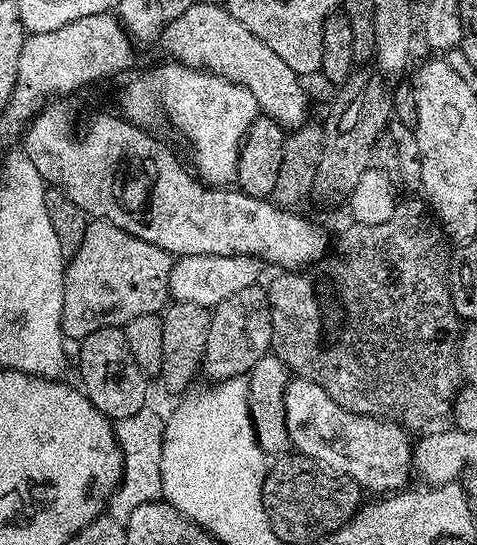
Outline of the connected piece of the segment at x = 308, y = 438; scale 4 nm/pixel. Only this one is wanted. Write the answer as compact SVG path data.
M302 378L287 381L283 423L298 455L320 460L334 472L353 478L368 493L394 494L408 487L407 479L413 476L413 440L402 424L345 410L317 382Z

